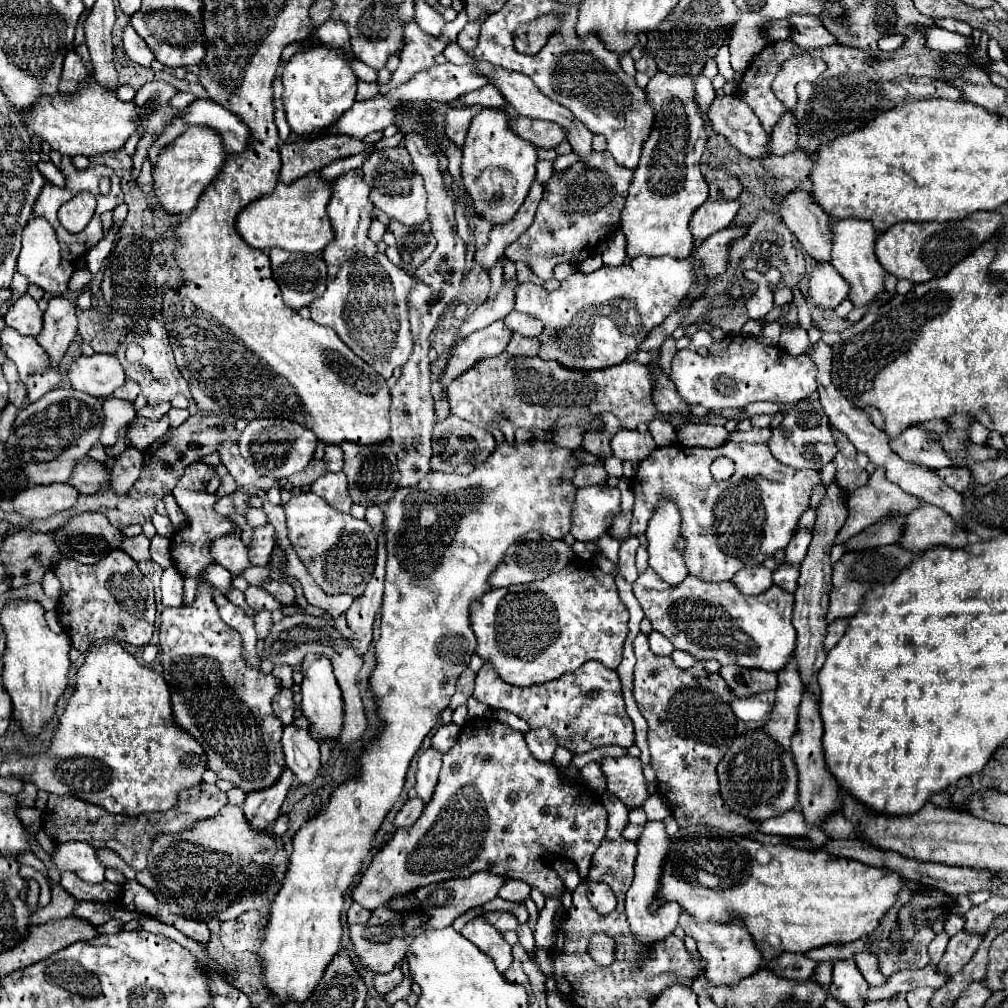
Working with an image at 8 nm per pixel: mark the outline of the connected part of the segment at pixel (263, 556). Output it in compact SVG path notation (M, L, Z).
M270 523L256 527L246 547L250 553L250 563L266 567L270 563L270 553L274 551L274 527Z

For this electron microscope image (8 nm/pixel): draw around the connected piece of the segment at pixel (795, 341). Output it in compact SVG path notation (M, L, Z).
M796 327L792 331L782 331L780 337L780 349L792 353L792 355L802 355L808 349L808 337L806 337L806 329Z

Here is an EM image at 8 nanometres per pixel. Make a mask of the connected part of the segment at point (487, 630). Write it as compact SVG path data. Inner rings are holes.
M594 561L592 565L580 563L580 567L578 563L568 563L568 567L550 575L548 579L510 585L504 589L490 589L480 601L470 605L470 625L478 639L476 653L484 661L492 663L506 683L530 687L554 681L592 659L616 669L622 661L622 649L628 637L628 609L616 593L614 577L600 571Z

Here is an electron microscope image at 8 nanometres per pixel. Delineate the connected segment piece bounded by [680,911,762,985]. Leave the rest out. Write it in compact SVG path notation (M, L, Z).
M682 911L680 927L686 931L686 935L690 935L696 941L698 953L706 961L706 979L712 983L718 983L718 985L738 983L740 979L754 975L762 965L762 953L754 947L754 941L750 939L750 933L746 931L746 927L742 927L742 923L738 921L730 925L696 923L694 919L690 919L690 915L684 915Z

